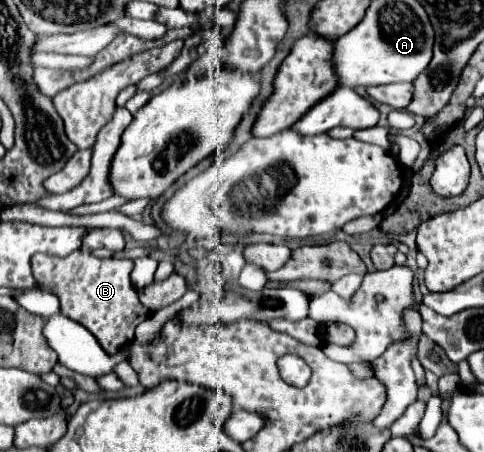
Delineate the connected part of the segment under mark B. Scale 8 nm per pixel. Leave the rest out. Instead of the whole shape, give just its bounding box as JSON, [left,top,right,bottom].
[32,250,150,354]

